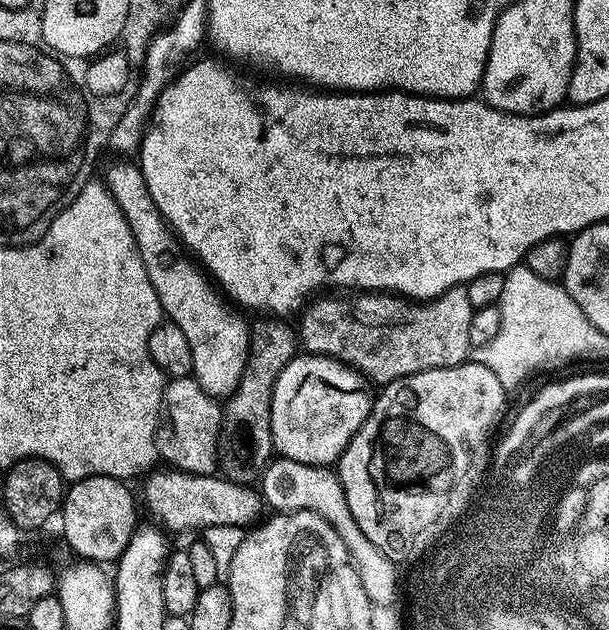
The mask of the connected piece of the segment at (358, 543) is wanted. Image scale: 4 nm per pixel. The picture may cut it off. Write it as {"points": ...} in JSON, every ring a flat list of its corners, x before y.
{"points":[[277,456,264,468,258,489,262,494,263,504,269,505,276,513,297,513,309,509,325,517,352,552,356,570,362,579,362,587,373,605,378,601,387,601,392,596,392,569,396,563,389,561,382,551,378,551,378,547,374,547,374,543,370,543,370,539,366,539,366,535,362,535,358,523,354,523,354,515,350,515,350,507,346,503,346,495,339,476,331,468,323,465,307,465,298,463,294,459]]}

